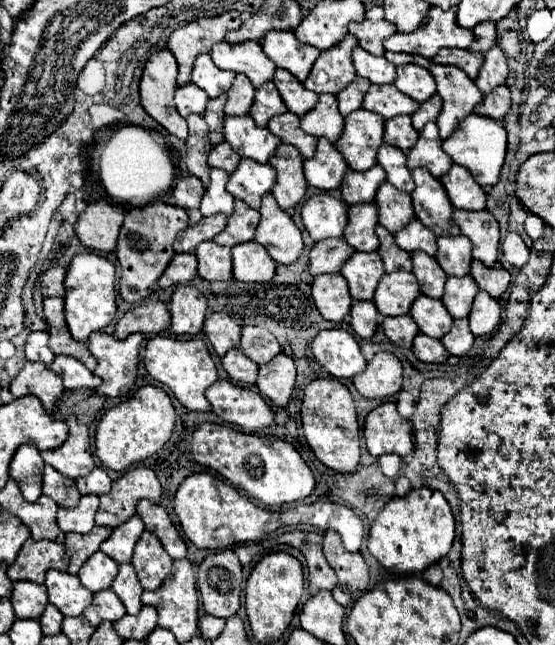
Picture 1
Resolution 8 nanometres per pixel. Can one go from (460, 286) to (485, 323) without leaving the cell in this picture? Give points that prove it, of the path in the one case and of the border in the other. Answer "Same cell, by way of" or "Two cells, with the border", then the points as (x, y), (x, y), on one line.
Two cells, with the border (468, 318), (471, 307), (473, 306), (473, 301), (475, 300), (475, 297), (480, 293), (480, 290)

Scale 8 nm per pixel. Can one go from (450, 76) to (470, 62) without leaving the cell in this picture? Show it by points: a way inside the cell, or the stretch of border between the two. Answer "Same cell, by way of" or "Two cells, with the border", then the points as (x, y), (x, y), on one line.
Two cells, with the border (432, 59), (435, 63), (441, 65), (455, 66), (456, 68), (461, 69), (461, 71), (464, 71), (472, 80), (474, 80)

